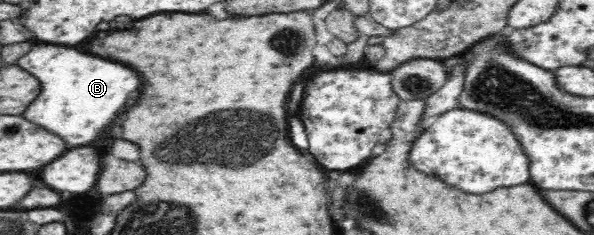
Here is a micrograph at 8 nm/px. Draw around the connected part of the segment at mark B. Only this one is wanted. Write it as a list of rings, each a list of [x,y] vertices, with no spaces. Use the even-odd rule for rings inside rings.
[[[35,42],[16,63],[33,73],[43,87],[39,99],[27,107],[23,117],[61,135],[67,145],[87,145],[105,135],[109,125],[127,109],[131,93],[141,87],[141,79],[133,69],[83,53],[77,47]]]

